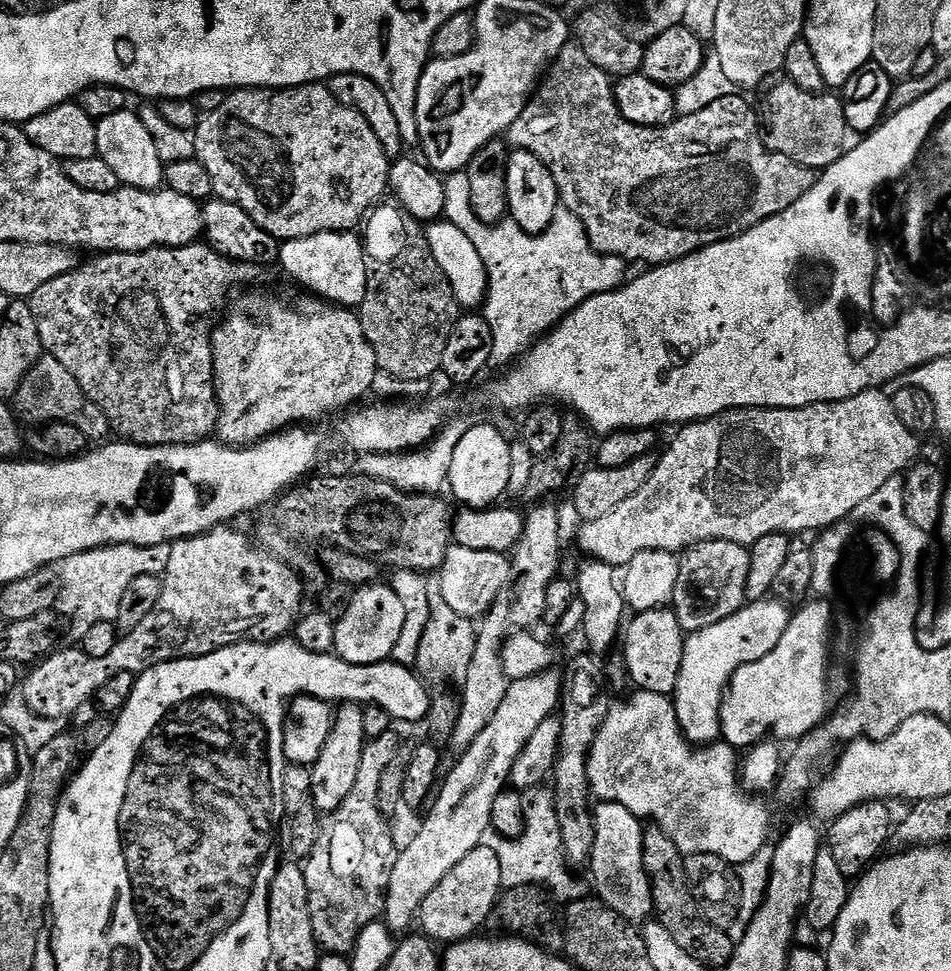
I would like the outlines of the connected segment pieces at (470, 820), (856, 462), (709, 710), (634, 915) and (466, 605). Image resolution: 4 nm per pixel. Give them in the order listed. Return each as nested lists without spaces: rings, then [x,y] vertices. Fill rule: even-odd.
[[[549,670],[547,672],[539,672],[537,676],[531,676],[525,680],[512,680],[509,683],[506,692],[506,698],[502,700],[502,706],[498,706],[498,714],[494,714],[494,718],[490,718],[490,722],[486,722],[486,730],[482,730],[482,734],[478,734],[476,741],[463,751],[460,762],[457,764],[456,769],[443,779],[442,785],[439,787],[438,793],[435,795],[434,803],[427,809],[428,817],[424,820],[424,825],[421,826],[416,836],[409,842],[408,846],[399,851],[396,857],[395,866],[391,870],[391,878],[388,883],[388,889],[385,892],[384,912],[386,913],[386,923],[393,933],[404,934],[409,931],[407,929],[414,924],[415,918],[420,911],[421,902],[424,901],[430,894],[430,890],[438,886],[442,882],[442,878],[446,878],[446,874],[450,870],[454,870],[454,866],[458,866],[458,862],[462,862],[466,858],[466,854],[472,850],[481,847],[482,841],[487,837],[492,827],[492,811],[494,810],[494,798],[498,798],[500,792],[505,791],[506,785],[511,781],[512,771],[514,770],[514,762],[518,758],[518,754],[522,754],[522,750],[526,746],[526,742],[530,742],[530,738],[534,735],[534,730],[538,730],[538,726],[542,726],[542,722],[553,717],[560,707],[560,697],[562,695],[562,676],[559,671]]]
[[[869,390],[862,394],[854,394],[854,398],[839,400],[836,404],[811,404],[805,408],[732,408],[728,412],[721,412],[719,416],[711,416],[705,420],[698,420],[691,424],[685,424],[679,429],[680,432],[672,440],[672,445],[656,461],[654,474],[634,494],[634,498],[626,498],[618,510],[611,514],[605,514],[602,518],[585,520],[580,528],[580,548],[593,561],[613,566],[627,566],[631,560],[638,558],[646,550],[662,550],[663,552],[683,553],[693,548],[695,544],[710,542],[711,540],[729,540],[735,544],[751,546],[758,542],[758,538],[766,538],[766,534],[783,532],[812,532],[819,533],[825,528],[831,528],[833,524],[847,521],[855,513],[866,498],[872,497],[877,490],[890,478],[907,473],[912,467],[916,456],[920,452],[921,437],[915,432],[906,430],[902,426],[902,418],[894,414],[889,393],[884,390]]]
[[[753,600],[730,614],[730,618],[722,618],[722,622],[706,626],[706,630],[687,633],[674,703],[680,729],[692,745],[707,746],[721,739],[720,707],[724,704],[728,683],[738,670],[742,670],[742,666],[758,662],[758,658],[766,658],[766,654],[782,642],[792,615],[789,605],[783,600]]]
[[[599,801],[593,807],[595,818],[594,850],[590,861],[592,880],[596,883],[595,895],[604,901],[604,905],[623,916],[629,922],[644,922],[653,915],[652,883],[646,874],[644,865],[644,826],[640,818],[618,803]]]
[[[453,543],[444,553],[444,565],[438,570],[438,585],[446,603],[457,614],[483,618],[512,581],[512,562],[505,553],[490,550],[466,550]]]

